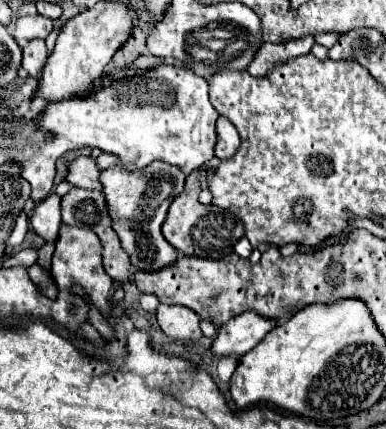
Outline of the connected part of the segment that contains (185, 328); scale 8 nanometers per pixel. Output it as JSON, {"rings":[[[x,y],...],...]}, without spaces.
{"rings":[[[159,305],[155,311],[157,323],[165,335],[179,341],[199,341],[203,337],[199,329],[201,317],[181,305]]]}

